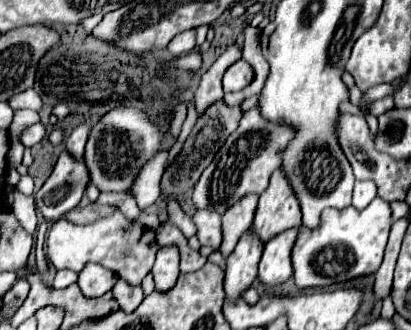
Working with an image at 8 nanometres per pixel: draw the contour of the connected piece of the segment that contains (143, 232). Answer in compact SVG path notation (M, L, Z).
M119 211L111 213L109 217L99 217L89 225L73 225L65 219L53 223L49 237L47 237L47 259L51 265L61 269L71 269L79 273L89 261L101 263L105 269L113 271L117 277L127 281L129 285L137 287L143 283L145 275L151 271L155 263L155 255L161 245L155 239L155 231L145 227L141 221L129 221Z

